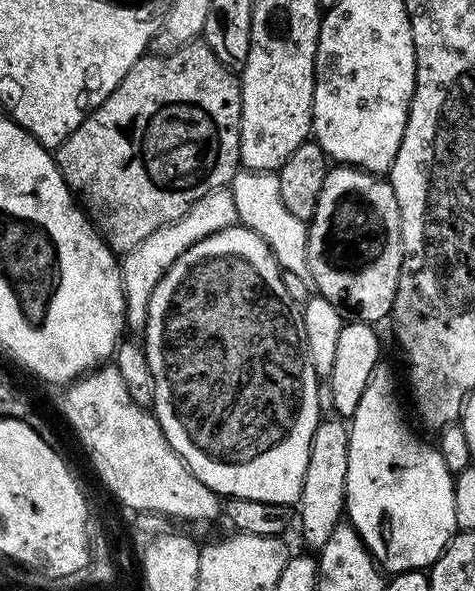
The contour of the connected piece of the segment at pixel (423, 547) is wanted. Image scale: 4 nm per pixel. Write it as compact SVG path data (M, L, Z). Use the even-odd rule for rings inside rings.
M380 363L373 371L369 379L369 387L365 387L365 395L361 395L361 403L357 403L357 411L349 418L349 471L345 479L345 491L347 492L347 503L345 506L346 520L357 531L357 535L362 539L363 545L371 552L375 559L375 564L384 574L394 575L409 572L410 569L420 571L430 570L435 564L435 560L445 551L445 547L455 536L457 530L457 514L453 511L453 487L455 486L453 474L449 467L445 467L445 459L434 444L426 445L409 426L403 422L403 409L399 406L399 397L395 394L395 377L391 374L391 369L387 363Z

